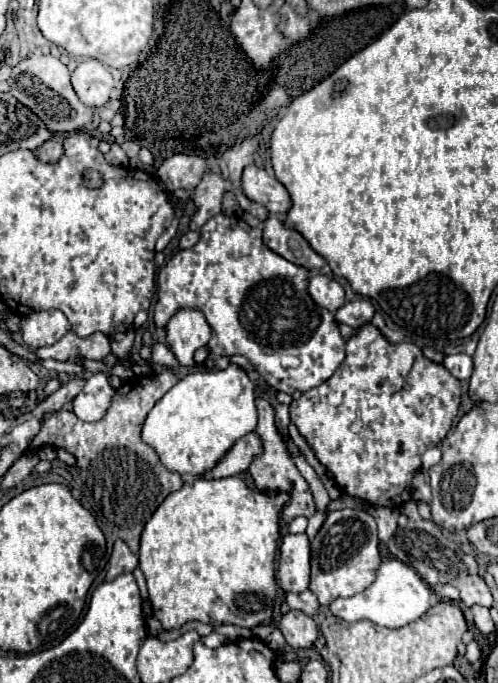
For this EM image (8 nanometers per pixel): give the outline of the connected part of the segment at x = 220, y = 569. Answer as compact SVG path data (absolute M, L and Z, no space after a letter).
M227 477L227 479L193 479L191 483L185 483L179 491L171 493L163 505L153 513L151 521L145 525L141 533L141 549L139 549L139 567L147 577L147 589L149 589L149 599L153 605L153 615L161 621L165 629L179 629L187 621L201 621L209 623L213 627L217 625L239 625L239 627L255 627L271 619L273 615L273 601L277 599L277 581L275 581L275 555L277 555L277 545L281 539L279 533L279 513L283 505L289 501L287 493L267 493L267 491L257 491L247 487L247 483L241 477Z

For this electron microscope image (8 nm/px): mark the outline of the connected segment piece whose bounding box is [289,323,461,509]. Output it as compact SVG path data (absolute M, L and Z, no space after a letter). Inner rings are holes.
M371 323L359 327L359 329L355 331L355 335L349 337L347 349L345 349L345 351L347 351L347 357L345 357L343 365L335 371L335 375L333 375L329 381L325 381L323 385L315 387L315 389L311 389L311 391L307 391L307 393L303 393L301 399L297 399L297 401L293 401L293 403L289 405L291 421L295 423L295 427L299 429L299 433L307 439L307 443L309 443L309 447L313 449L315 457L327 467L327 473L333 477L333 481L337 483L337 487L339 487L345 495L363 499L363 501L367 501L367 503L371 503L371 505L375 505L375 507L397 509L397 507L401 507L403 503L407 503L407 501L411 499L411 479L413 479L413 475L421 469L421 455L423 455L429 447L439 445L439 443L443 441L443 437L447 435L447 431L451 429L453 419L455 419L457 409L459 409L461 385L459 385L459 381L457 381L455 377L449 375L449 371L447 371L443 365L439 365L439 363L435 363L435 361L429 361L429 359L423 355L421 347L417 347L417 345L413 345L413 343L399 343L399 345L389 343L389 341L385 339L385 335L383 335L375 325L371 325ZM405 365L413 365L413 367L411 367L411 373L409 373L409 383L407 383L407 385L403 385L403 381L405 381Z

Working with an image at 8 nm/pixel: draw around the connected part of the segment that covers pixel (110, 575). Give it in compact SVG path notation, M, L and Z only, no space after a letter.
M123 539L115 541L111 559L109 559L109 569L107 569L107 581L113 581L117 575L125 571L133 571L137 567L137 557L131 553L127 543Z

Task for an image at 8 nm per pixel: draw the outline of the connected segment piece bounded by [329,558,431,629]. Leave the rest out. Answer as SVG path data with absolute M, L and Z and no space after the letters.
M396 558L384 559L377 569L377 577L375 581L361 593L353 595L353 597L345 597L345 599L335 599L329 609L335 617L341 617L343 621L373 621L381 627L389 627L389 629L399 629L405 627L413 621L417 621L427 609L431 607L431 589L429 585L419 579L419 575L405 565L403 561Z

